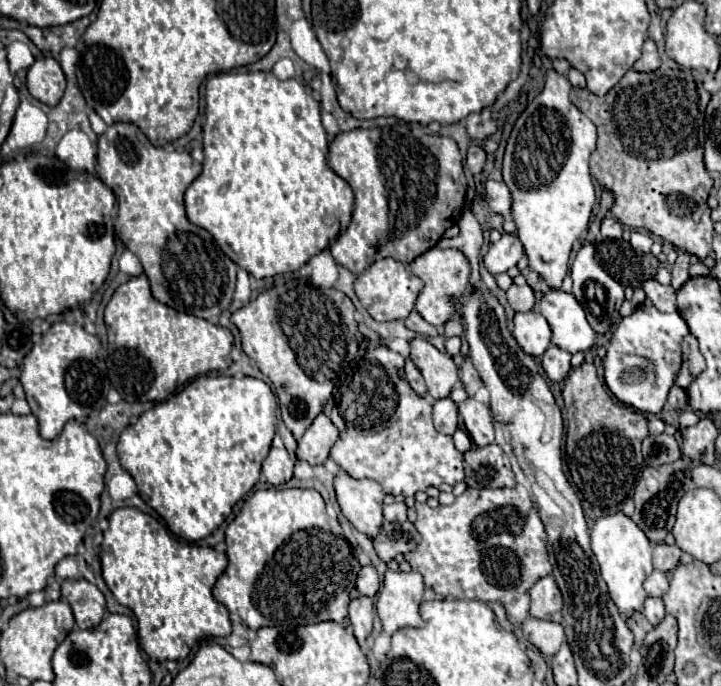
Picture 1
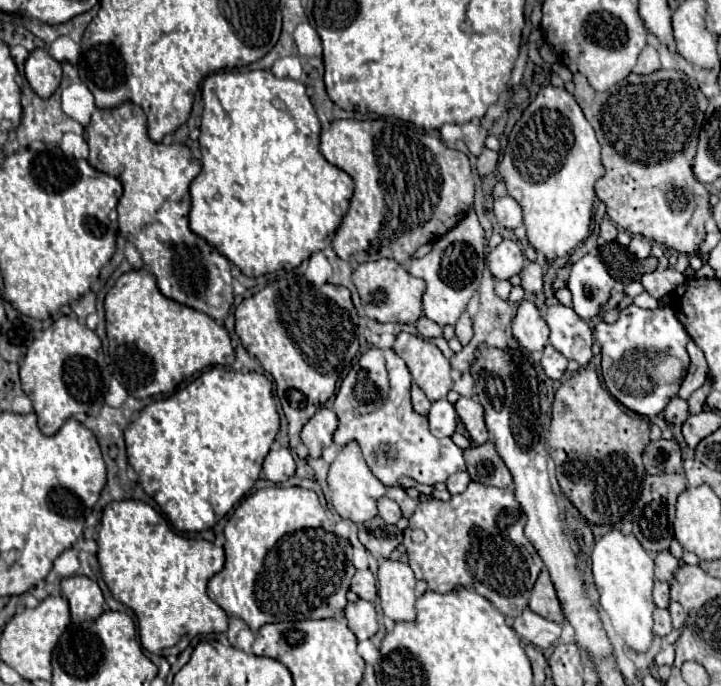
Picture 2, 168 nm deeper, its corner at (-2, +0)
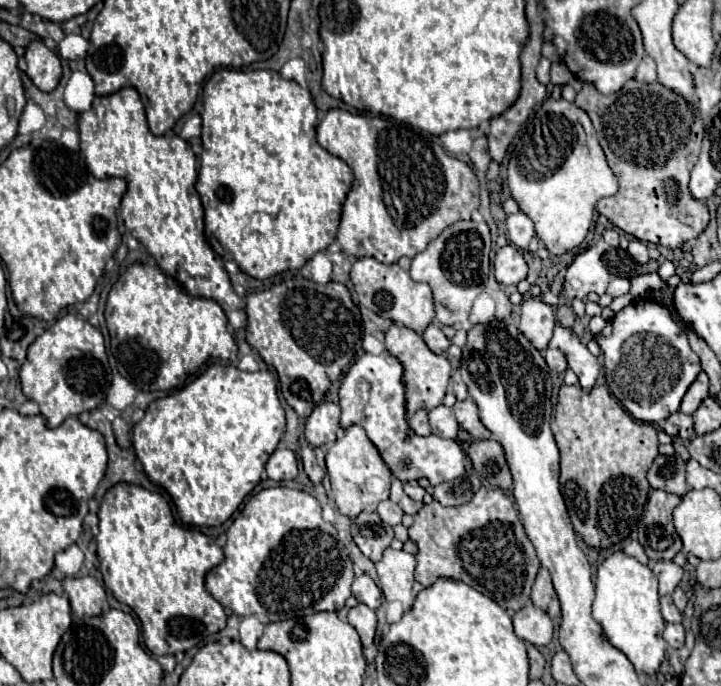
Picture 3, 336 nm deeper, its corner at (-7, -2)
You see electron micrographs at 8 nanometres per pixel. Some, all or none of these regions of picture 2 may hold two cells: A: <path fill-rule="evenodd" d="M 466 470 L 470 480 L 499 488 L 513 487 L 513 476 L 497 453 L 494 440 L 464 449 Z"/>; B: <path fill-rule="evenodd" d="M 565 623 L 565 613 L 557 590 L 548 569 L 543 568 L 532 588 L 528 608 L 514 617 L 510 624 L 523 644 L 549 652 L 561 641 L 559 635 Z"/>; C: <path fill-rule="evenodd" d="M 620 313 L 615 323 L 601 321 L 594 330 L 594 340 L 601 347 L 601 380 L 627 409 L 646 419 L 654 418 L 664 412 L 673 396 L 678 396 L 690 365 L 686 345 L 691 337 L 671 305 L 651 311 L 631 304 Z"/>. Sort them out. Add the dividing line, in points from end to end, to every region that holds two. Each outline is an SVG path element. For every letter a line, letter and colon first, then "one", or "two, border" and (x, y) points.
A: one
B: two, border (528, 608), (546, 618), (563, 625)
C: one

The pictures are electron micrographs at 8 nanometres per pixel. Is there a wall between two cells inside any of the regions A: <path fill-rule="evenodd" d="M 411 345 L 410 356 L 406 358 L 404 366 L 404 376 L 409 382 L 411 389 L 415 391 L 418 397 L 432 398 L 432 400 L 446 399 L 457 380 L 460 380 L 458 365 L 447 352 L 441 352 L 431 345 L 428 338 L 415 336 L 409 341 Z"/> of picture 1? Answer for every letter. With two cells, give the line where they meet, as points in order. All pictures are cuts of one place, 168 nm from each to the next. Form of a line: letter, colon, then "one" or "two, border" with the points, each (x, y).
A: two, border (410, 356), (409, 358), (421, 375), (427, 394), (430, 397)

